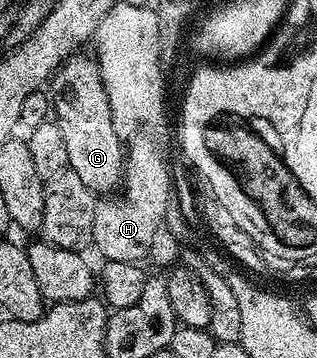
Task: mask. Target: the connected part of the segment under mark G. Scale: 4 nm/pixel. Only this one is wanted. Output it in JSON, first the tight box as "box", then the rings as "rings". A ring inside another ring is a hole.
{"box":[52,51,124,194],"rings":[[[86,51],[75,53],[62,62],[52,78],[52,85],[62,89],[58,101],[56,97],[56,120],[64,135],[64,145],[68,147],[68,167],[80,175],[80,180],[95,194],[113,194],[124,176],[124,141],[112,119],[97,56],[90,54],[89,57]]]}

